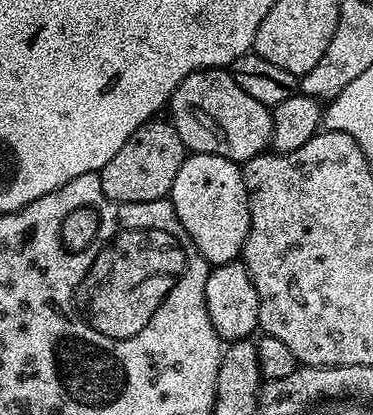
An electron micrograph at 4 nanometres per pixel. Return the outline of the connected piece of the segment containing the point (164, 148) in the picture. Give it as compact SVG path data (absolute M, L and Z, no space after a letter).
M165 118L161 119L146 119L145 124L139 126L139 130L135 130L135 134L131 134L131 138L123 142L123 146L119 146L115 158L111 158L111 162L107 162L107 166L101 168L99 173L101 189L107 199L112 200L114 204L138 204L139 202L163 200L172 193L175 174L179 174L179 166L183 166L187 149L170 121Z

